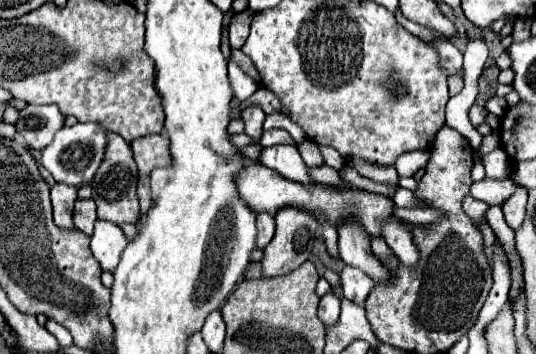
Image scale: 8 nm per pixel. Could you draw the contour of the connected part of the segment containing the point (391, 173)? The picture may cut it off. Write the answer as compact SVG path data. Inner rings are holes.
M347 161L351 167L355 167L363 177L369 177L377 183L389 185L389 187L397 187L399 185L399 175L395 171L395 167L381 167L381 165L373 165L373 163L365 163L365 161Z

